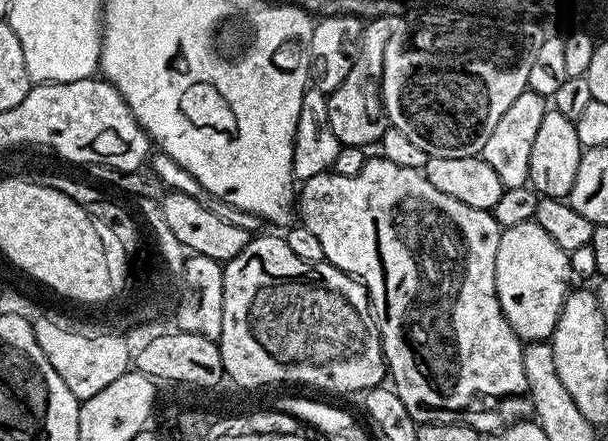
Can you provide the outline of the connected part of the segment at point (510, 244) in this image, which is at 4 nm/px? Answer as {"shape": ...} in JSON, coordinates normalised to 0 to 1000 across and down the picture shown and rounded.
{"shape":[[[878,497],[824,526],[816,590],[816,673],[857,776],[901,773],[914,746],[944,637],[934,576]]]}

